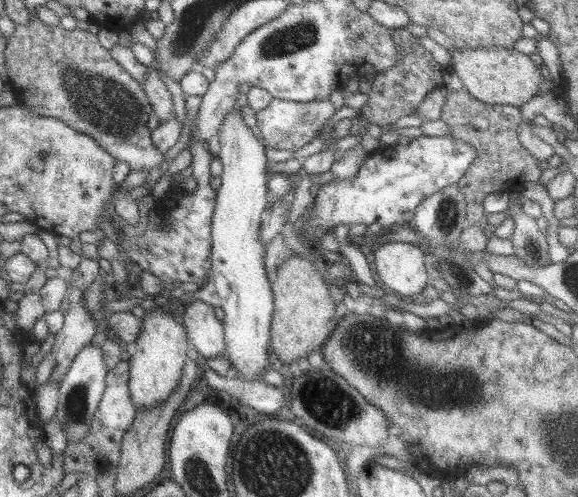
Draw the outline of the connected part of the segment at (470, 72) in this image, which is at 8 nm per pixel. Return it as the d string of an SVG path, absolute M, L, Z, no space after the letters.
M488 46L482 48L474 48L471 50L456 50L450 51L452 66L449 68L460 80L464 90L487 105L508 105L520 108L522 104L532 104L535 100L538 84L542 81L540 70L529 56L521 54L516 50L509 48L500 48L498 46Z

